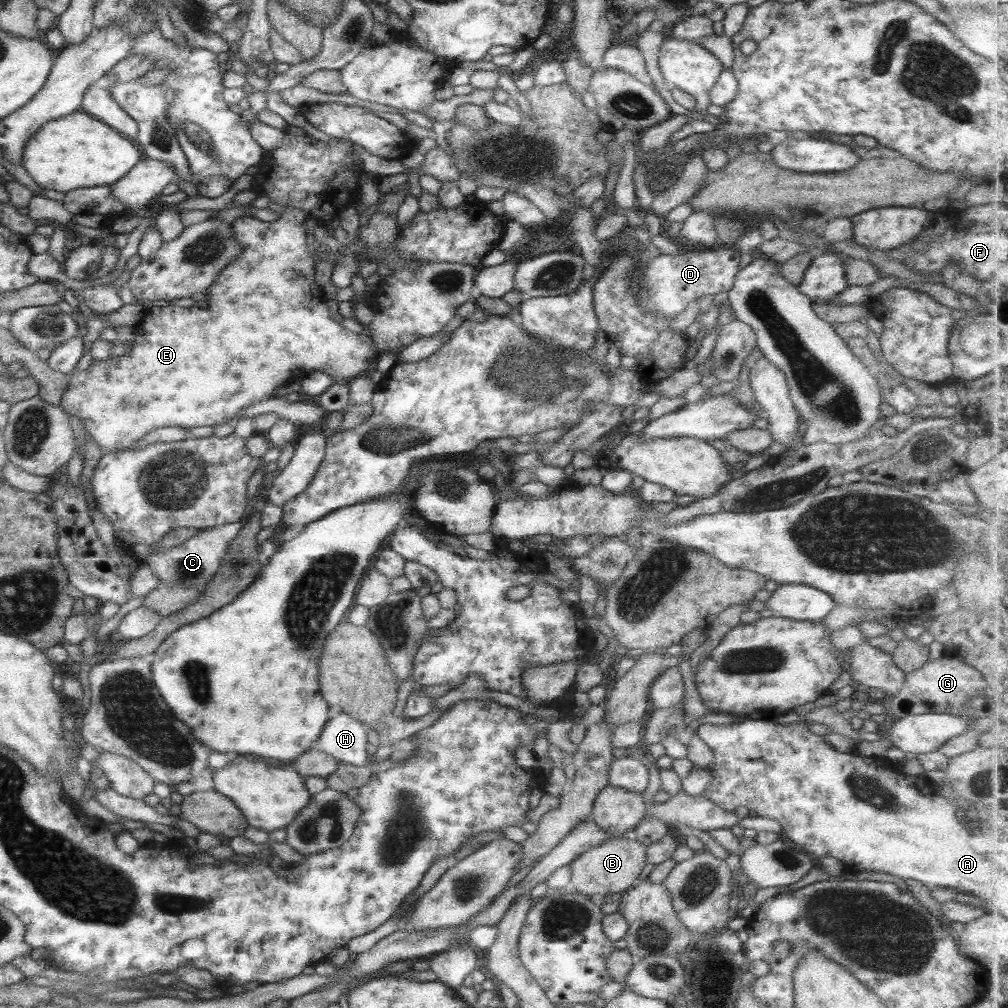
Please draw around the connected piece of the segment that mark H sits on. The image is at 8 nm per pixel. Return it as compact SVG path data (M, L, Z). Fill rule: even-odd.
M337 714L328 718L317 738L315 750L328 754L337 761L360 767L368 761L366 748L368 728L356 718Z

